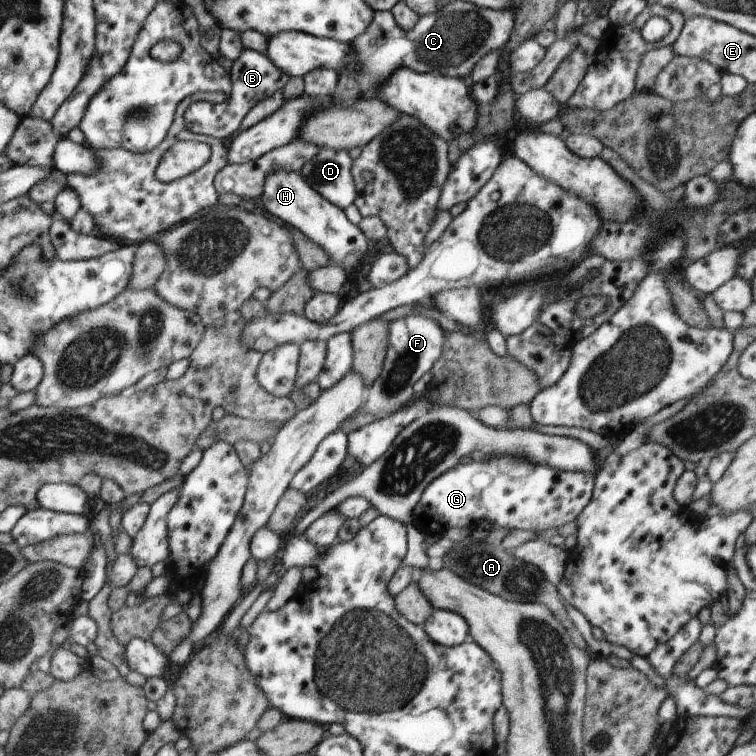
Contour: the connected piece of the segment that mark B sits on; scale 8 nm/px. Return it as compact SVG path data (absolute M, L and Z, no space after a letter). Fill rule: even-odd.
M244 48L242 54L233 61L232 67L228 69L230 82L232 82L230 96L223 103L211 104L207 101L192 103L184 113L184 122L190 132L220 138L220 140L232 136L240 128L242 119L251 108L254 108L258 102L270 98L278 90L283 90L291 78L288 74L284 74L278 66L274 66L266 53L261 54L253 49Z

